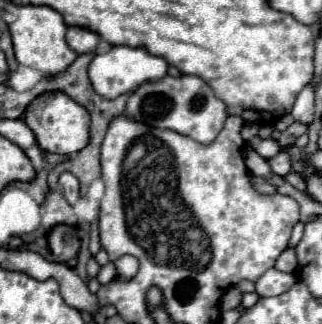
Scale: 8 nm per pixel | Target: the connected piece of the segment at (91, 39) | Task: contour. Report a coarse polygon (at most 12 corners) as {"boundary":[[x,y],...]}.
{"boundary":[[70,26],[66,42],[74,52],[94,52],[100,36]]}

